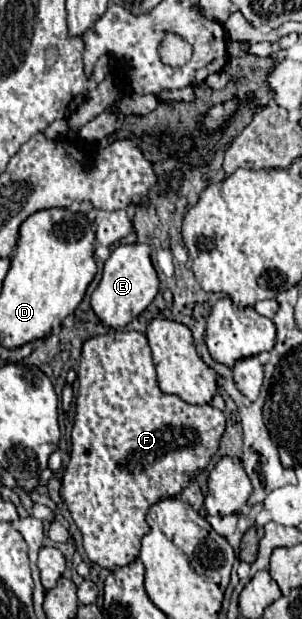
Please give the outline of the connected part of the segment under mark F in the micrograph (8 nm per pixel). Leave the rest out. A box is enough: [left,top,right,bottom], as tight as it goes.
[62,331,226,569]

